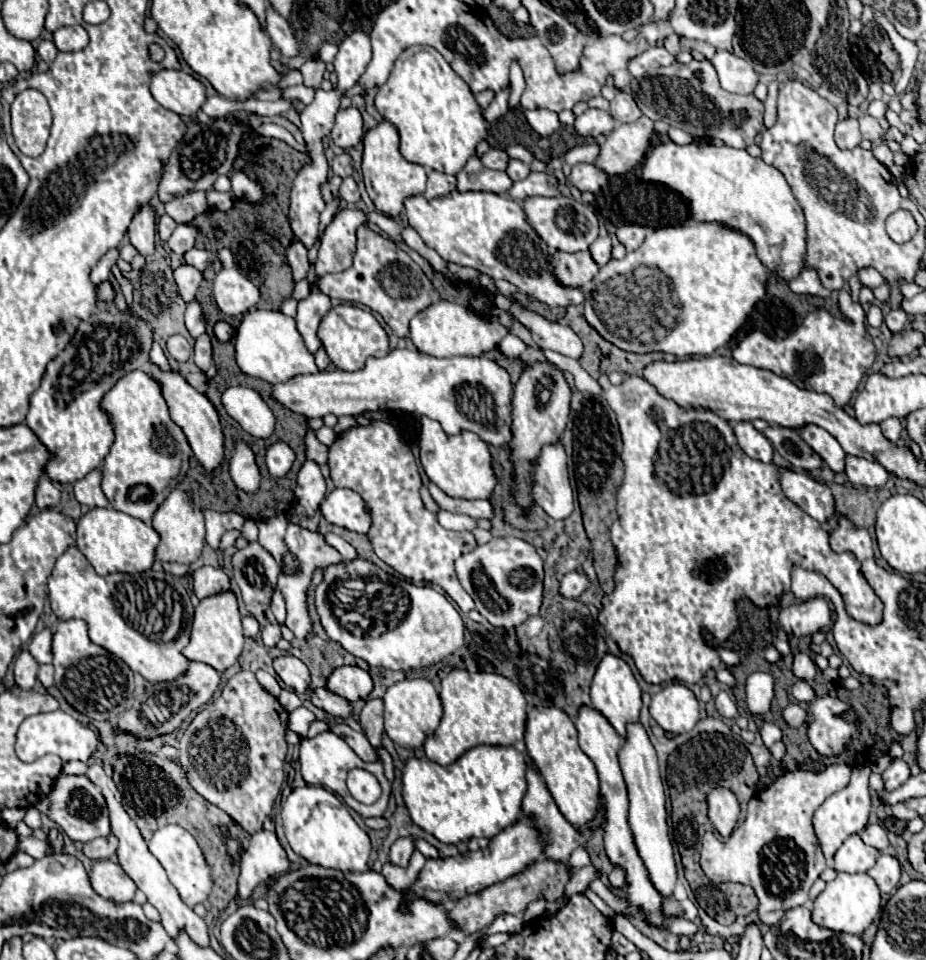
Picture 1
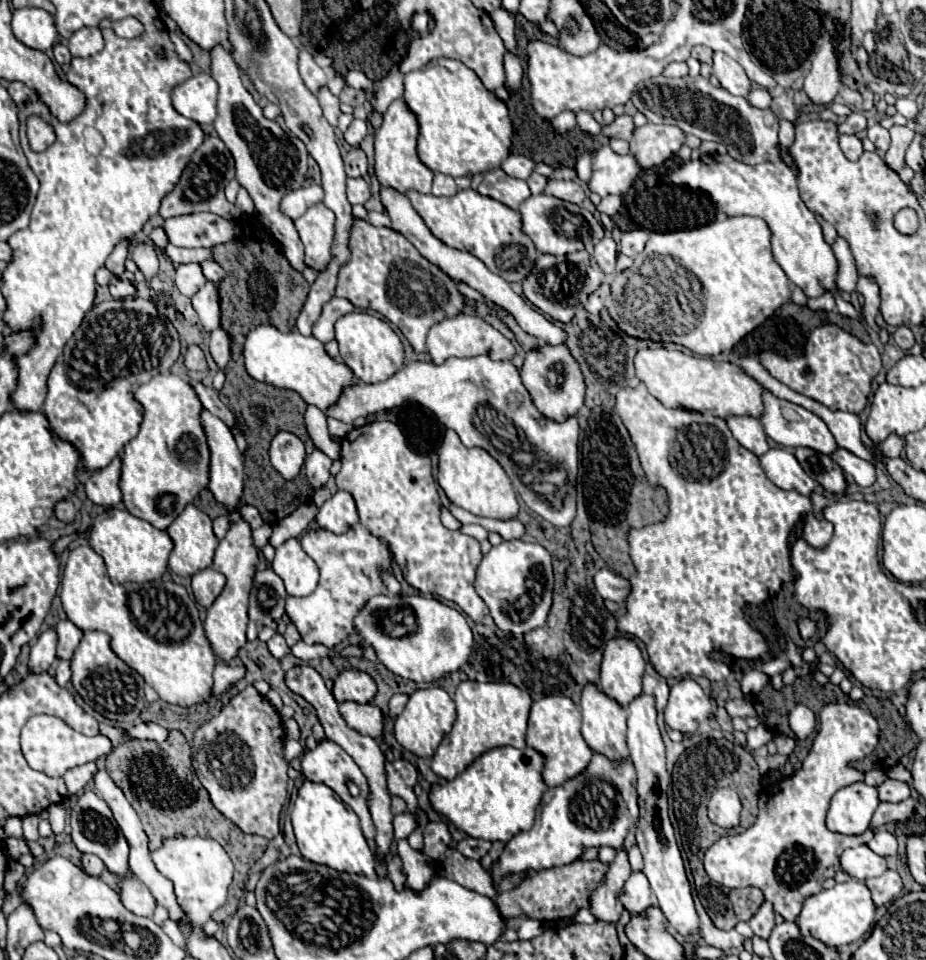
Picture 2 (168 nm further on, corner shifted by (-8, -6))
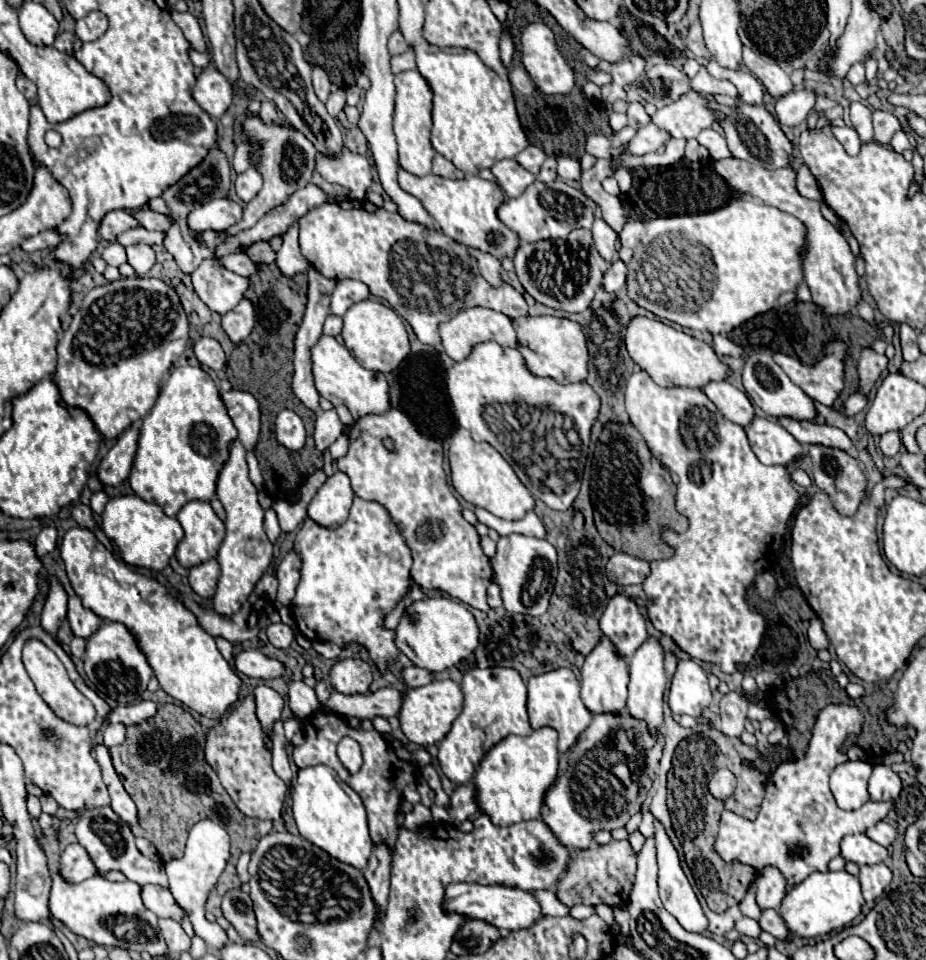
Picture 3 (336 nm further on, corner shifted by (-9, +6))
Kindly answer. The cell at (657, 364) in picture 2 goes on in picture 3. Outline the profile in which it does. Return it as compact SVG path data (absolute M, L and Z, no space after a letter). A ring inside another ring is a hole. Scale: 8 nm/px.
M637 316L629 322L627 334L625 334L625 346L629 356L653 378L655 384L663 388L673 386L685 386L685 388L705 388L705 384L727 380L731 374L731 368L715 354L715 350L705 344L703 340L697 340L681 330L675 330L673 326L665 326L659 320L649 320L643 316Z

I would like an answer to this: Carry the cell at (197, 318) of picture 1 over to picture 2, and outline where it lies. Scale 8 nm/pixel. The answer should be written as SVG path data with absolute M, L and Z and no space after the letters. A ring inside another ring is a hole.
M206 282L204 288L192 296L192 306L208 332L220 326L220 288L216 282Z

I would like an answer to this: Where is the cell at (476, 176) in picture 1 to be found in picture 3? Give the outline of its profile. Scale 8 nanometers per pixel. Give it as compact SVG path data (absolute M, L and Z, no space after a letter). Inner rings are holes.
M499 160L491 168L491 172L509 198L519 196L535 180L535 176L527 172L523 166L519 166L515 160Z

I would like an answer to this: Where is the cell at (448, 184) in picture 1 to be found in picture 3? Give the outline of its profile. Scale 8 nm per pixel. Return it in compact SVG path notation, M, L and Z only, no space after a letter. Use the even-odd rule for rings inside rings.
M435 154L433 158L433 174L443 176L443 178L455 178L455 166L445 160L441 154Z

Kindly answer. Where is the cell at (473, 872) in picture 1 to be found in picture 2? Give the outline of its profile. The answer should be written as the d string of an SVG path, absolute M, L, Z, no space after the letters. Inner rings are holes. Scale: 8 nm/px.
M594 752L584 772L580 772L578 776L566 780L556 788L546 790L534 826L526 832L520 832L506 844L500 860L492 866L492 878L500 882L510 872L544 870L544 868L572 864L590 846L610 846L618 850L630 830L630 824L634 826L638 822L638 794L634 784L636 776L630 758L622 760L622 764L614 768L614 764L606 760L606 756L598 756L598 752ZM602 780L616 790L614 800L606 798L604 788L600 788Z

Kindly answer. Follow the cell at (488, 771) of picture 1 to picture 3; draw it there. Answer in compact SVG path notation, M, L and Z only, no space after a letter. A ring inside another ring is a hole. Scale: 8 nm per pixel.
M539 728L529 736L503 738L483 756L473 772L479 810L497 826L511 826L523 820L539 818L543 796L557 776L557 762L557 732L553 728Z

